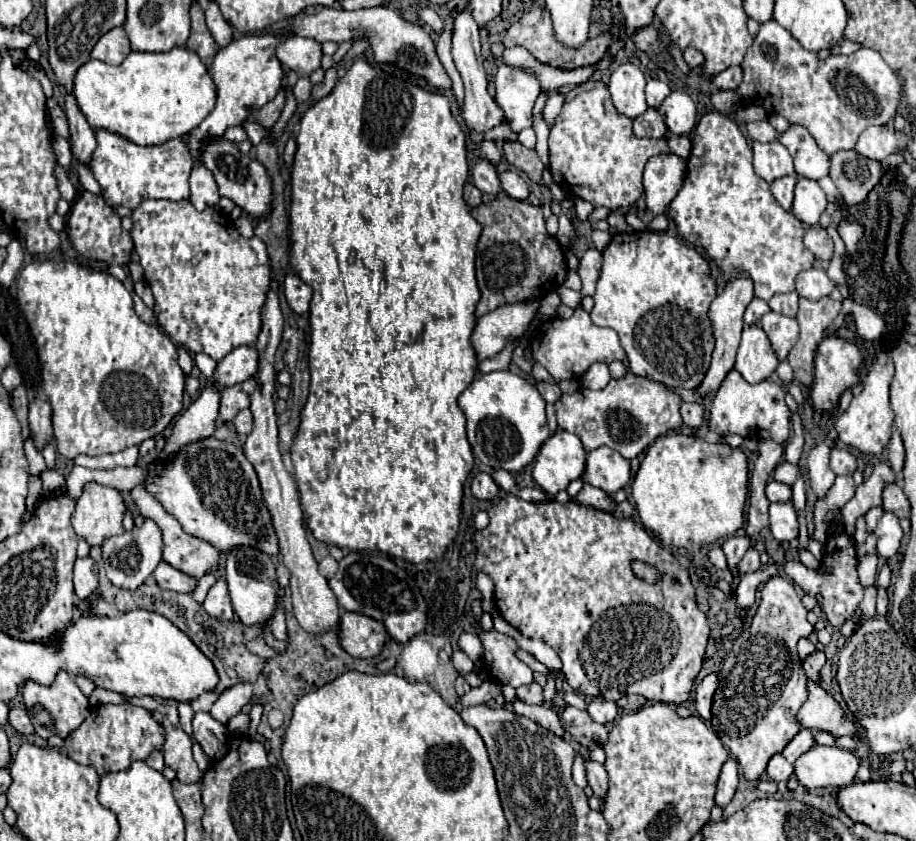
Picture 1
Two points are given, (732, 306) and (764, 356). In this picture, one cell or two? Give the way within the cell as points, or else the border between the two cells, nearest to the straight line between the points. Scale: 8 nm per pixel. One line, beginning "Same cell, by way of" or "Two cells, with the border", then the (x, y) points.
Two cells, with the border (734, 368), (738, 348), (740, 345), (740, 340), (742, 337), (742, 330), (744, 329), (744, 326)

